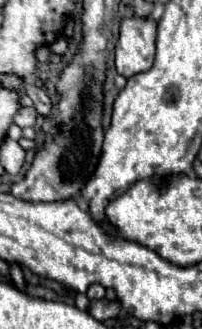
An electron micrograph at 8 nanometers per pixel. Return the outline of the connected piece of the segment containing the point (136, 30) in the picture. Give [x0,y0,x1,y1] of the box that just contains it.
[115,17,155,79]

